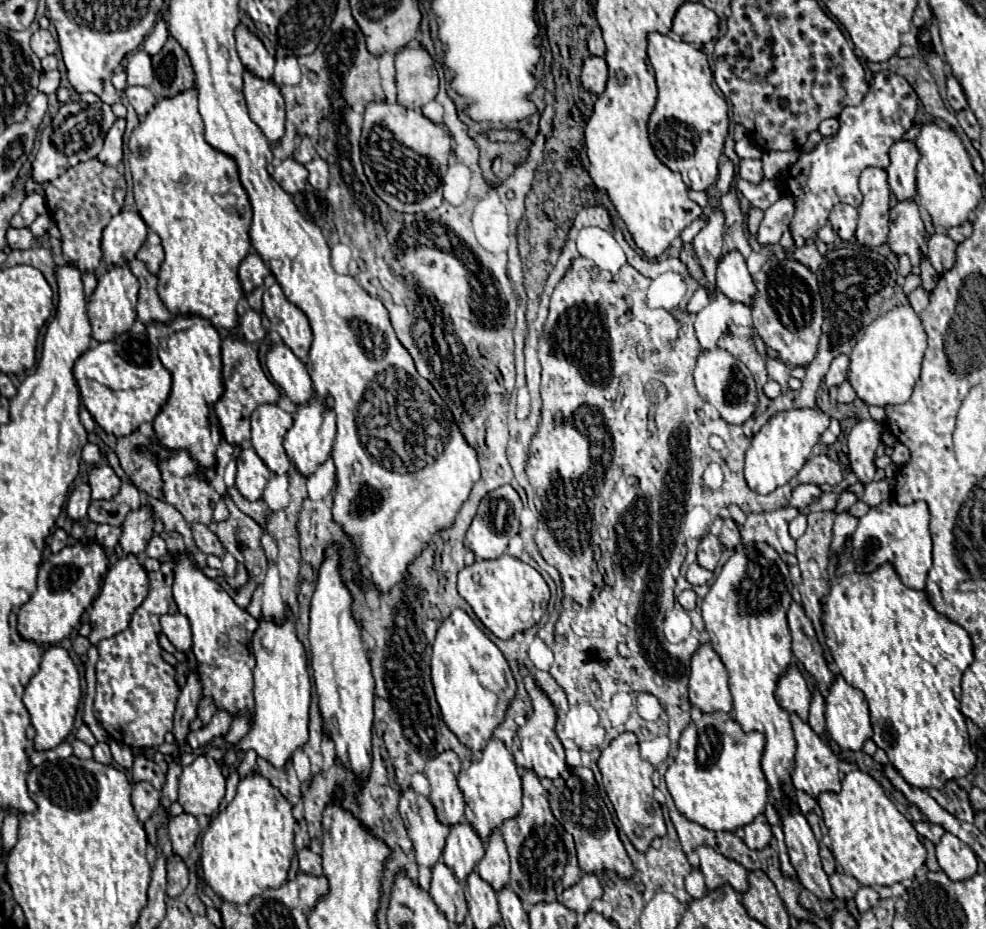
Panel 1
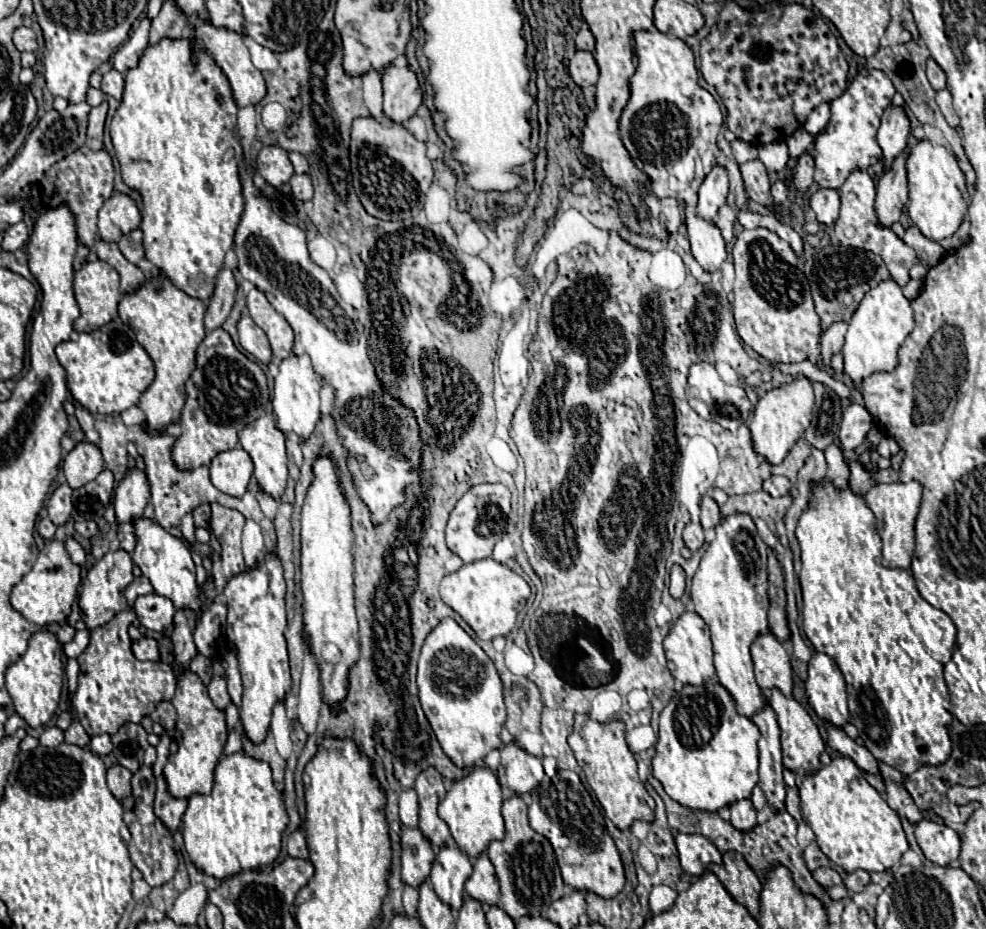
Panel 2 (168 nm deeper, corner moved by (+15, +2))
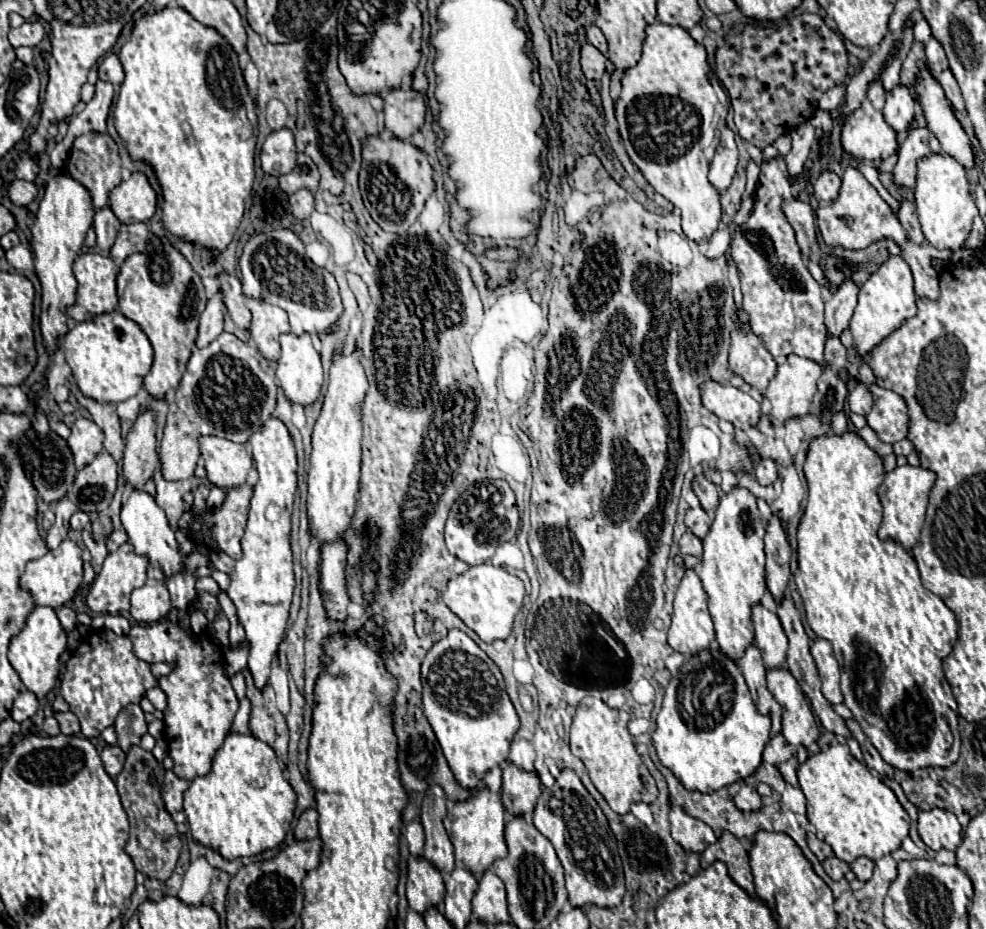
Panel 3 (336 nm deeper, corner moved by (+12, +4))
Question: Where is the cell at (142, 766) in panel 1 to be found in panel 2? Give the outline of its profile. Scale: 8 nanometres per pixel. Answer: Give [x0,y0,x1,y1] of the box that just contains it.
[111,723,149,771]

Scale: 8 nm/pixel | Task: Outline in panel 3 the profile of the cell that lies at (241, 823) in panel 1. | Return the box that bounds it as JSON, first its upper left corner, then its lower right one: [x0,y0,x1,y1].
[184,733,296,861]

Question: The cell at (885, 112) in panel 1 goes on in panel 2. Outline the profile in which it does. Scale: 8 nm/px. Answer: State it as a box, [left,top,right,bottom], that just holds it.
[813,69,895,189]

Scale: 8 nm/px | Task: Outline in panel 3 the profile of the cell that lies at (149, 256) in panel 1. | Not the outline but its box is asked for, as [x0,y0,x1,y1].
[110,223,150,261]

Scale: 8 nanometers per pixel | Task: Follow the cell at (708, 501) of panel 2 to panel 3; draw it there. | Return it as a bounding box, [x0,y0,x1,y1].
[692,475,720,517]

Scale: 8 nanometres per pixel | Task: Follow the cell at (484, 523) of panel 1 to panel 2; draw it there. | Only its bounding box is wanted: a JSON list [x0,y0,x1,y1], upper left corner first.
[445,483,511,563]

